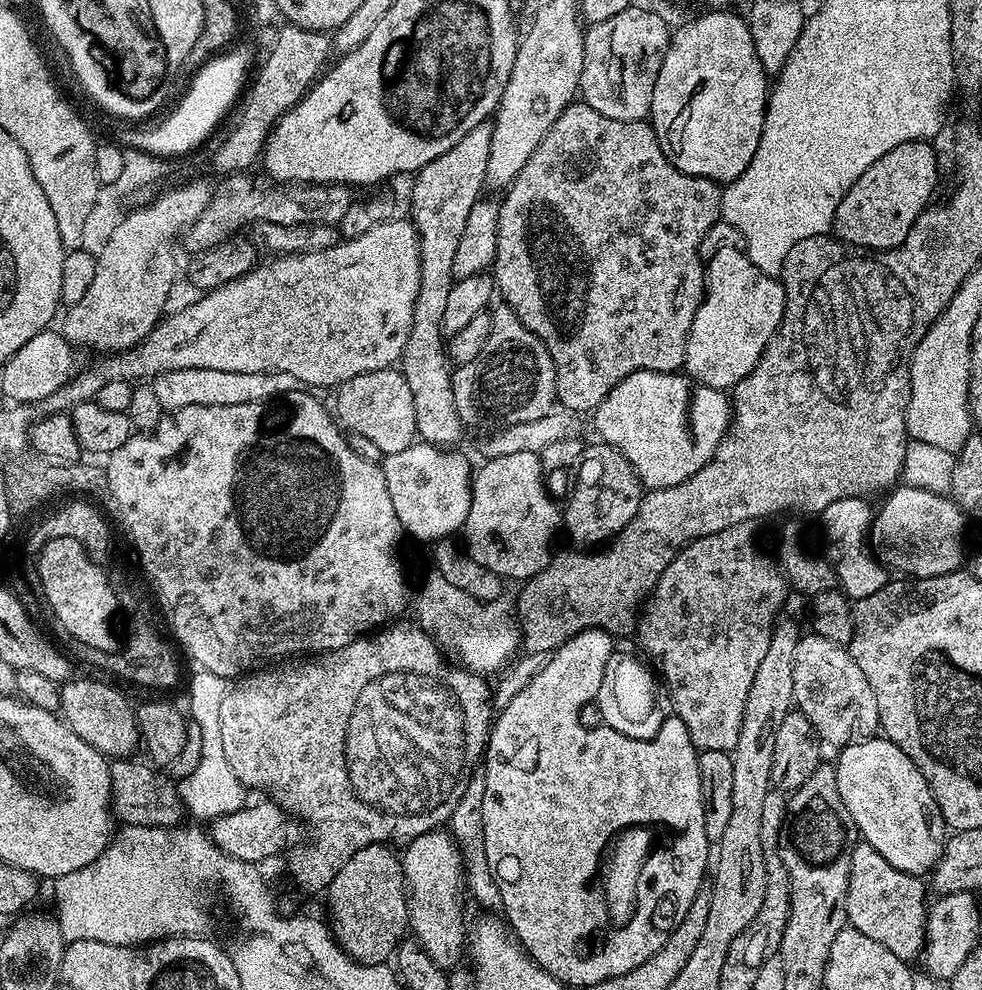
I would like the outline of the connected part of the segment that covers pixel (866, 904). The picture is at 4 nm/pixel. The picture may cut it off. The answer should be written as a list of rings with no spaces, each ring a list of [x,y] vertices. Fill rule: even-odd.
[[[857,843],[850,858],[850,882],[844,896],[847,923],[851,928],[866,934],[866,938],[874,938],[874,942],[882,942],[882,946],[898,954],[898,958],[912,962],[924,951],[930,907],[928,896],[929,889],[921,877],[890,866],[874,846]]]

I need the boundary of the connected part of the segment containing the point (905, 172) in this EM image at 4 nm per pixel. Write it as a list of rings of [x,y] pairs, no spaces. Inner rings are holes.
[[[915,140],[902,142],[902,146],[894,146],[890,154],[882,154],[882,158],[850,186],[846,198],[838,202],[832,223],[836,239],[859,248],[874,248],[878,252],[903,248],[916,219],[929,207],[931,200],[928,199],[940,176],[940,164],[932,147],[929,141]]]

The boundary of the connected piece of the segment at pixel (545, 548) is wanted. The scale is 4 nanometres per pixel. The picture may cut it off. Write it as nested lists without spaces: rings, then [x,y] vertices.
[[[537,453],[502,454],[502,458],[488,458],[483,462],[485,464],[480,469],[477,467],[471,477],[472,501],[469,517],[462,529],[462,537],[464,536],[465,540],[463,543],[468,555],[474,558],[474,562],[478,562],[478,566],[486,566],[486,570],[505,581],[523,582],[538,575],[552,559],[552,539],[556,536],[556,528],[558,532],[561,527],[562,512],[558,504],[556,508],[547,486],[544,485],[546,473]]]

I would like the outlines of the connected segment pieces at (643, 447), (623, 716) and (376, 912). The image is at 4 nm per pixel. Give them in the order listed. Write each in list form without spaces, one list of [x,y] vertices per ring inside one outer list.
[[[638,370],[634,374],[622,378],[622,382],[618,382],[618,386],[614,386],[614,390],[610,390],[610,394],[606,394],[606,398],[594,409],[594,417],[596,416],[596,432],[600,435],[597,437],[599,437],[603,443],[609,444],[614,450],[618,450],[622,454],[622,458],[626,458],[626,462],[630,462],[630,466],[636,471],[636,476],[640,479],[640,483],[645,489],[669,488],[670,486],[678,486],[682,482],[686,482],[686,478],[698,474],[698,470],[702,470],[702,466],[706,466],[712,460],[712,456],[718,450],[718,446],[728,434],[730,421],[732,419],[732,406],[729,397],[725,395],[721,389],[711,388],[705,384],[696,384],[695,388],[693,388],[696,390],[696,425],[694,425],[693,428],[688,425],[688,407],[692,404],[691,387],[693,388],[693,385],[690,383],[689,377],[684,374]]]
[[[613,651],[610,662],[606,662],[604,673],[602,674],[602,686],[598,690],[594,704],[600,707],[600,716],[605,725],[614,730],[618,730],[622,734],[626,734],[630,738],[638,738],[639,740],[649,740],[654,738],[654,734],[658,734],[658,730],[662,726],[665,718],[663,711],[656,712],[656,684],[658,688],[658,680],[653,672],[647,668],[640,660],[635,660],[628,652]]]
[[[371,844],[358,850],[334,874],[326,889],[328,916],[333,940],[344,953],[359,964],[388,964],[393,959],[396,945],[405,939],[408,927],[408,890],[397,849],[388,844]]]

